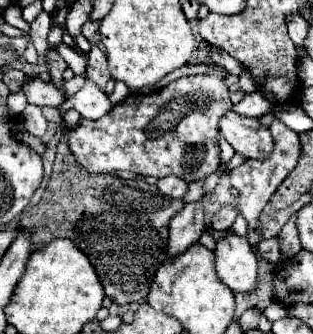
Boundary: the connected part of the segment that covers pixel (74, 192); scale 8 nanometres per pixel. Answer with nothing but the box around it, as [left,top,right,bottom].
[20,135,184,305]

